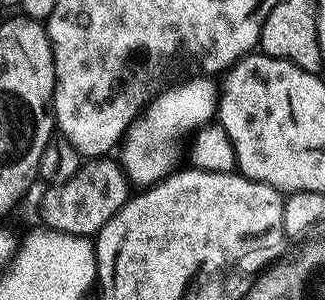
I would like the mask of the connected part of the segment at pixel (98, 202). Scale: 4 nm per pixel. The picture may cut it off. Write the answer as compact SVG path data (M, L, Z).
M111 156L93 157L81 164L74 179L66 179L66 183L53 185L44 190L44 202L40 205L40 213L44 216L43 224L63 233L92 239L128 202L130 182L119 160Z

